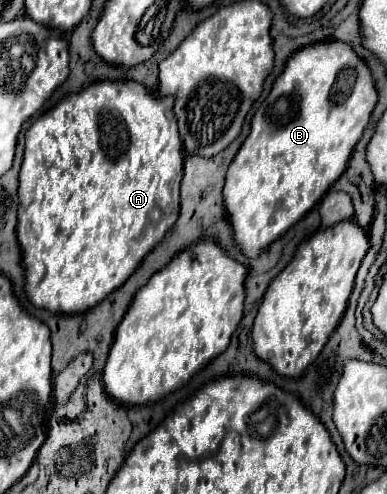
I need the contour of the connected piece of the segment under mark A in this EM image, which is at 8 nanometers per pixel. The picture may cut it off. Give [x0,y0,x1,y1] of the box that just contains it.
[18,81,182,315]

